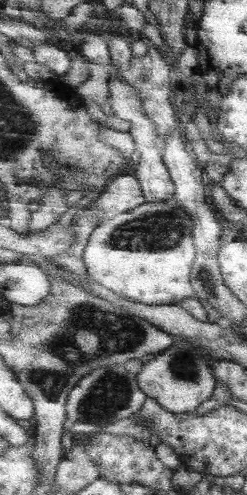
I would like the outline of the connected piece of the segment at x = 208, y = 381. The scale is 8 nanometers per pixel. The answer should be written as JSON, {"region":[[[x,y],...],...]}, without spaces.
{"region":[[[177,337],[172,347],[148,361],[137,373],[137,378],[140,389],[147,397],[157,400],[165,410],[176,414],[192,412],[202,402],[210,400],[217,381],[206,350],[182,337]]]}

